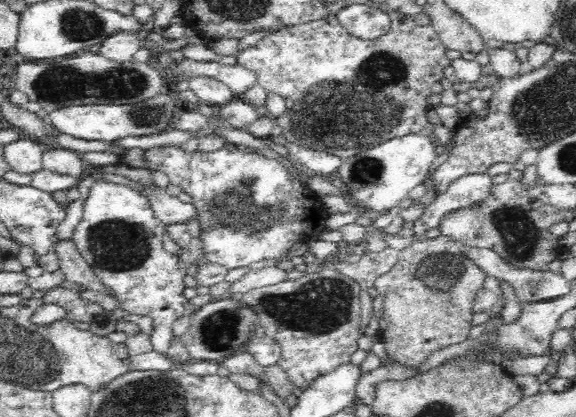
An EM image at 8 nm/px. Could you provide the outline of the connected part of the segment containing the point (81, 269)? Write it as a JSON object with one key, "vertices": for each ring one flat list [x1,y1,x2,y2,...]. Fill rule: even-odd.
{"vertices":[[57,238,53,244,53,250,59,257,61,273,65,277,65,281,85,286,88,290,99,292,106,296,111,296,107,293,107,288,97,280,95,273,91,267,85,263,82,255,77,251,75,242,71,238]]}

